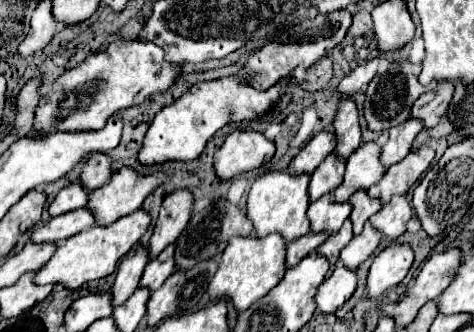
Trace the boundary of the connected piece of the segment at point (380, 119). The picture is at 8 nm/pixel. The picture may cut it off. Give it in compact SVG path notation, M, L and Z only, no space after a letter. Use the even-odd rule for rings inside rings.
M393 60L393 62L389 62L387 72L377 74L369 82L369 88L365 92L367 98L365 98L365 104L363 104L363 116L365 116L371 130L389 130L389 128L393 128L393 124L401 124L403 120L407 120L411 116L413 102L421 94L433 90L433 86L437 82L421 86L419 80L417 80L419 72L421 72L421 64L413 64L409 60Z

